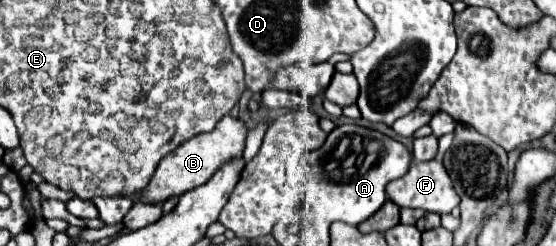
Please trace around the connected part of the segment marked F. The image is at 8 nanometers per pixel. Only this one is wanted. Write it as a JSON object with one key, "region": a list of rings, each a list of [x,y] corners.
{"region":[[[426,161],[426,163],[412,163],[408,173],[400,179],[394,179],[388,187],[386,187],[388,197],[398,205],[398,207],[418,207],[424,211],[432,211],[432,213],[450,213],[454,207],[458,207],[460,197],[454,191],[452,179],[448,177],[446,169],[442,163],[438,161]]]}

